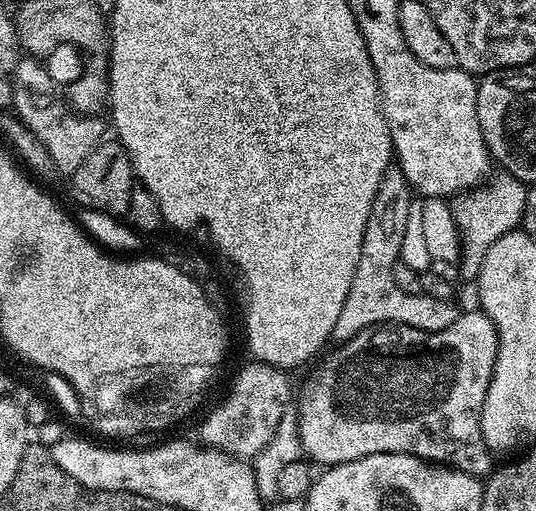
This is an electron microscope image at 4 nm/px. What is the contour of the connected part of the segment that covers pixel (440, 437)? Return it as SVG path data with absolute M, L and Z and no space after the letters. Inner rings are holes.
M480 310L462 311L457 320L451 322L451 326L447 326L447 330L435 330L434 332L415 330L411 326L403 326L402 324L383 324L365 328L351 339L338 343L336 347L337 349L318 366L317 373L314 374L313 381L309 384L309 392L302 394L301 405L297 408L297 436L301 439L302 450L306 452L304 455L314 465L332 466L343 462L355 462L359 458L367 458L367 454L402 452L403 454L411 454L420 460L428 460L431 464L443 464L447 468L458 468L461 472L478 478L488 477L494 471L494 453L490 452L489 447L483 442L483 434L481 433L481 411L489 379L493 377L493 367L497 357L497 331L491 318L487 318L484 312Z

